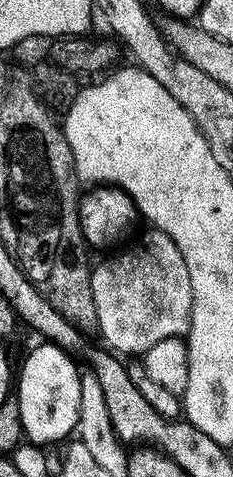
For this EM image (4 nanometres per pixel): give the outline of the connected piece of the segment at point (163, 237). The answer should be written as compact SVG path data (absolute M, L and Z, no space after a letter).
M149 231L127 252L115 251L110 254L115 256L108 257L103 264L95 263L90 274L98 315L97 331L102 331L105 343L118 354L145 354L156 342L173 336L185 337L190 330L195 281L188 274L176 242L168 234Z

